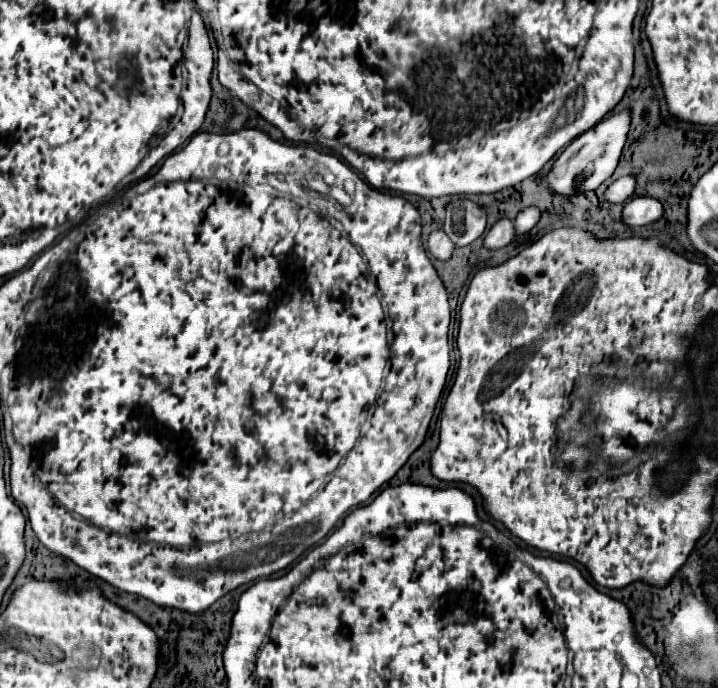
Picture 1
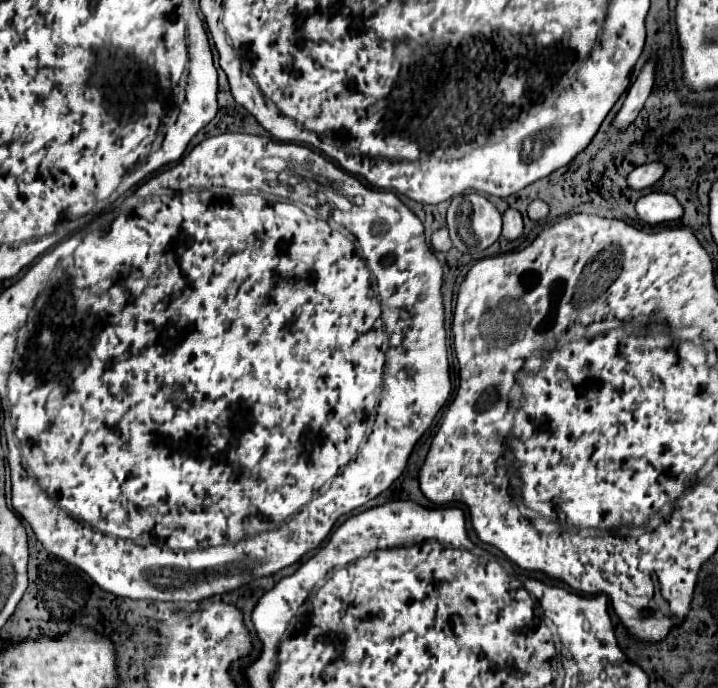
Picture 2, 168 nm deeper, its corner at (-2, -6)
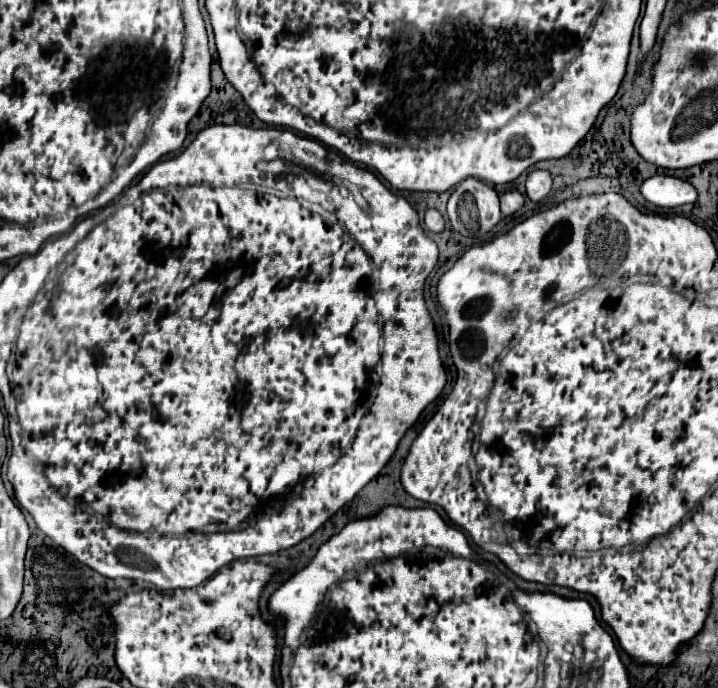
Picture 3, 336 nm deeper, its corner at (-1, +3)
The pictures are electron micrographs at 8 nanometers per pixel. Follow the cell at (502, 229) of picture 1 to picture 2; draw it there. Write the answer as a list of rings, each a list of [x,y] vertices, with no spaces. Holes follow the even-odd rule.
[[[506,209],[502,213],[502,237],[506,241],[514,241],[522,235],[522,215],[516,209]]]

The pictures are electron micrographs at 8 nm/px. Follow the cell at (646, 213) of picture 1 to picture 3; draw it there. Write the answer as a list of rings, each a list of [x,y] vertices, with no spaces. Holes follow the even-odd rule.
[[[657,174],[641,184],[641,194],[655,206],[675,208],[683,204],[695,204],[697,190],[687,180]]]

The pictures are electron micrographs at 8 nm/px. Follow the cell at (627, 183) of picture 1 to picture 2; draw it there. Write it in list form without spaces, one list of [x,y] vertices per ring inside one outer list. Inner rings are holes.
[[[648,163],[648,165],[636,167],[628,175],[626,183],[628,183],[628,189],[640,191],[640,189],[646,189],[646,187],[654,185],[662,175],[664,175],[664,165],[662,163]]]

